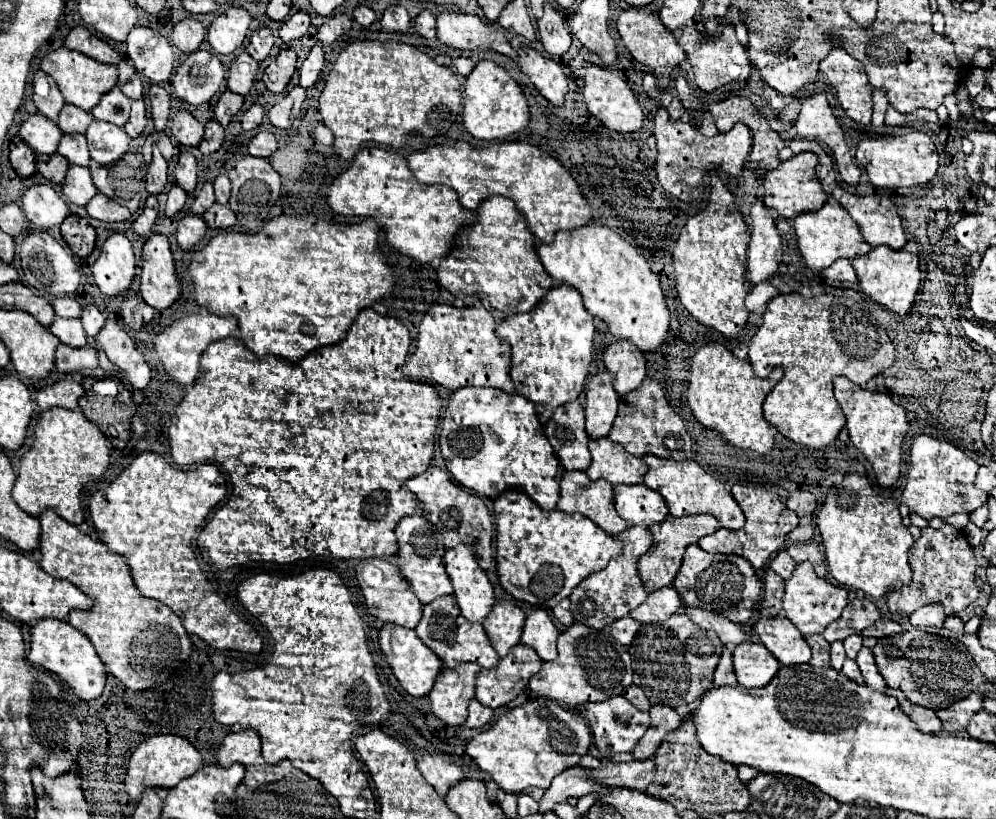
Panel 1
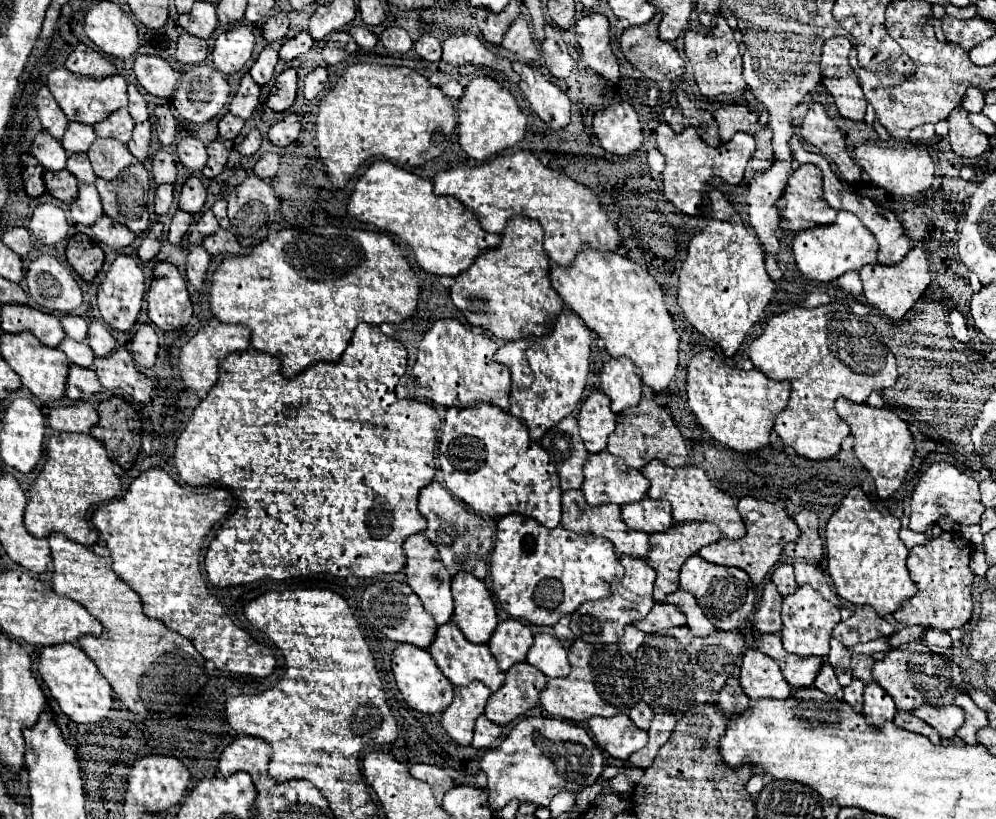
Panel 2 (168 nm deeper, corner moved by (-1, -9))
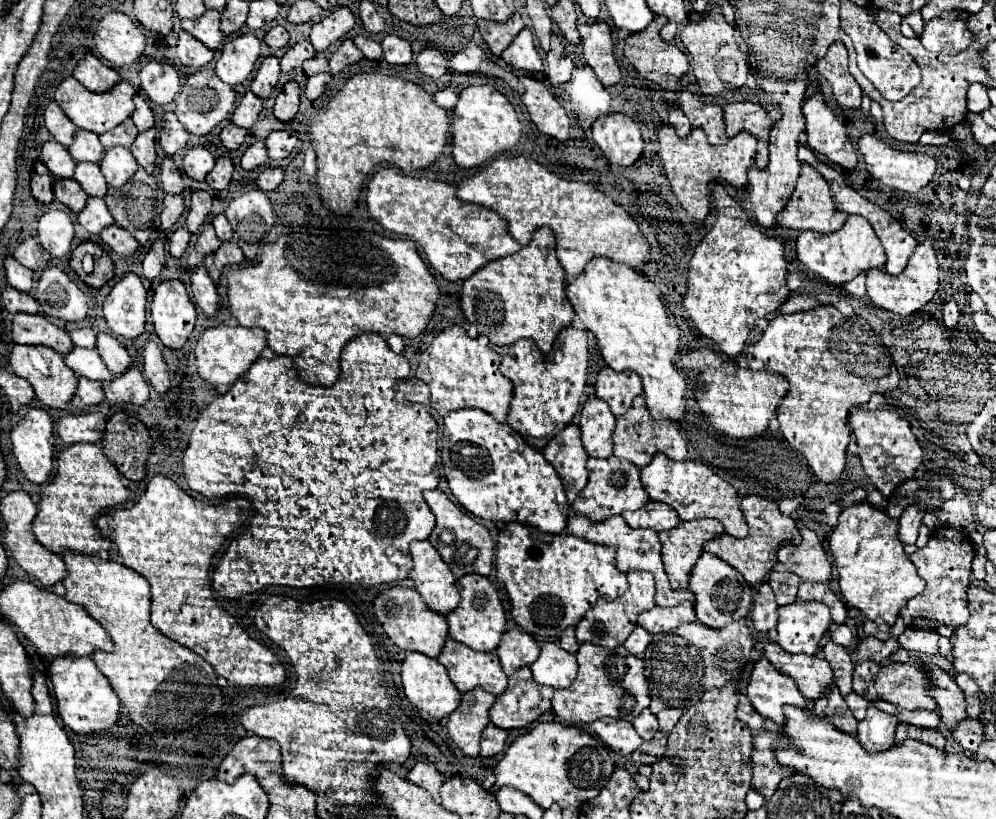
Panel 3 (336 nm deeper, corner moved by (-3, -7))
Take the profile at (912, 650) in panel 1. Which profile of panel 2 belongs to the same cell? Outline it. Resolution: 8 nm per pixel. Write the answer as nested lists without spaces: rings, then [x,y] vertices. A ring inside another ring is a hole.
[[[891,649],[881,661],[875,661],[873,679],[893,697],[901,711],[915,711],[919,705],[953,705],[955,697],[969,689],[963,669],[953,659],[933,651]]]

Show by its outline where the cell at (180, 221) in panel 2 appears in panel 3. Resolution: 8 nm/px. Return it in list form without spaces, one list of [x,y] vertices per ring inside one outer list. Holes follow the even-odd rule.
[[[185,227],[177,229],[177,231],[173,233],[171,241],[169,241],[169,253],[171,253],[173,257],[181,257],[181,255],[185,253],[187,245],[189,245],[189,239],[191,239],[191,235],[189,235],[189,231],[187,231]]]

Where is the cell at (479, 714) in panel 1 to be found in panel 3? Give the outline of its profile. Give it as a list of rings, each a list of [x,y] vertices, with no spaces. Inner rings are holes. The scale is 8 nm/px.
[[[489,725],[481,737],[481,757],[487,759],[487,757],[499,755],[505,747],[505,741],[507,741],[507,731],[495,725]]]

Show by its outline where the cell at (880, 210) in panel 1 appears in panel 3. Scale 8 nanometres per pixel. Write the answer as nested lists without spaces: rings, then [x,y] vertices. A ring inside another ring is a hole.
[[[851,195],[845,199],[849,199],[849,201],[841,201],[841,203],[837,203],[837,207],[845,213],[855,213],[855,215],[865,217],[873,225],[877,237],[881,239],[881,243],[887,251],[885,271],[889,275],[901,273],[917,247],[915,237],[911,233],[907,233],[899,225],[899,221],[895,221],[887,211],[883,211],[879,205],[869,203],[861,195]]]

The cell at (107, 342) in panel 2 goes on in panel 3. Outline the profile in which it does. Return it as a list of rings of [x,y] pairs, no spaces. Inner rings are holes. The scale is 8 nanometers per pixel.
[[[107,333],[97,335],[97,351],[113,377],[123,375],[133,365],[129,353],[113,335],[107,335]]]

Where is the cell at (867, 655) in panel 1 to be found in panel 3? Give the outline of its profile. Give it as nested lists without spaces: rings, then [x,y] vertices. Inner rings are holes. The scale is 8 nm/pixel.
[[[869,705],[867,709],[867,717],[863,721],[859,721],[859,733],[857,739],[861,741],[861,745],[865,745],[865,751],[871,753],[879,753],[879,751],[887,751],[889,747],[895,745],[895,727],[897,727],[897,717],[883,713],[879,709],[875,709],[873,705]]]

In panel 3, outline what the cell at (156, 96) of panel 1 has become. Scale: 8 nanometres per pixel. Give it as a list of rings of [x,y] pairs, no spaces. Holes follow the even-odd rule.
[[[165,113],[163,127],[159,129],[159,143],[167,155],[175,155],[177,151],[185,149],[189,141],[189,133],[181,127],[175,113]]]

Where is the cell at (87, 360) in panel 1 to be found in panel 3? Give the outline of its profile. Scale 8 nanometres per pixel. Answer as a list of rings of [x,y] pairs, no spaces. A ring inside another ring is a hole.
[[[79,377],[79,387],[77,387],[77,393],[75,393],[73,401],[71,401],[73,407],[83,409],[83,407],[99,405],[103,399],[105,399],[105,395],[103,395],[101,383],[85,379],[85,377]]]

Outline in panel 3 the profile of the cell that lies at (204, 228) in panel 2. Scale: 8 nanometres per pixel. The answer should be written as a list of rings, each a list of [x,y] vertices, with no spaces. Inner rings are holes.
[[[205,225],[205,227],[201,229],[201,233],[199,233],[199,237],[197,237],[195,251],[197,251],[201,257],[205,257],[205,255],[217,251],[219,245],[221,245],[221,243],[219,243],[215,231],[213,231],[213,225]]]

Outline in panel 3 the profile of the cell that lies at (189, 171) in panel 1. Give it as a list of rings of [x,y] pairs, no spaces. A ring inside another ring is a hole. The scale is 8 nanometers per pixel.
[[[195,191],[191,195],[191,207],[187,215],[187,229],[191,233],[197,233],[201,225],[207,221],[211,213],[211,195],[207,191]]]

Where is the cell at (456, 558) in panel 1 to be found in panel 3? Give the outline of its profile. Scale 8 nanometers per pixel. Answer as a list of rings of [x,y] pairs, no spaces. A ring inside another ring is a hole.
[[[463,575],[461,579],[457,579],[457,589],[461,593],[461,601],[459,601],[457,609],[447,615],[449,635],[455,641],[459,641],[475,651],[495,651],[499,647],[501,635],[505,633],[505,627],[507,627],[505,609],[499,601],[497,589],[483,575]]]

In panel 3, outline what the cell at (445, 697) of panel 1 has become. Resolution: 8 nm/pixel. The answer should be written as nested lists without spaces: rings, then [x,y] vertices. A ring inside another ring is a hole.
[[[483,689],[463,693],[461,705],[449,715],[447,731],[457,747],[471,757],[479,755],[479,739],[489,725],[489,709],[495,697]]]

